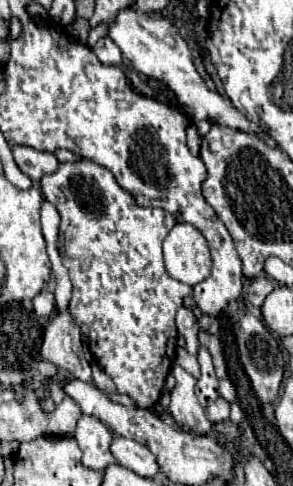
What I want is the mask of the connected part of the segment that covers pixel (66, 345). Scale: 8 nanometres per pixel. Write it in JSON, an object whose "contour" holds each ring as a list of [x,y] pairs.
{"contour":[[[68,311],[56,313],[43,334],[40,355],[44,361],[54,363],[60,369],[66,369],[70,375],[82,381],[92,381],[92,369],[82,365],[82,351],[80,339],[72,329],[80,329]]]}

